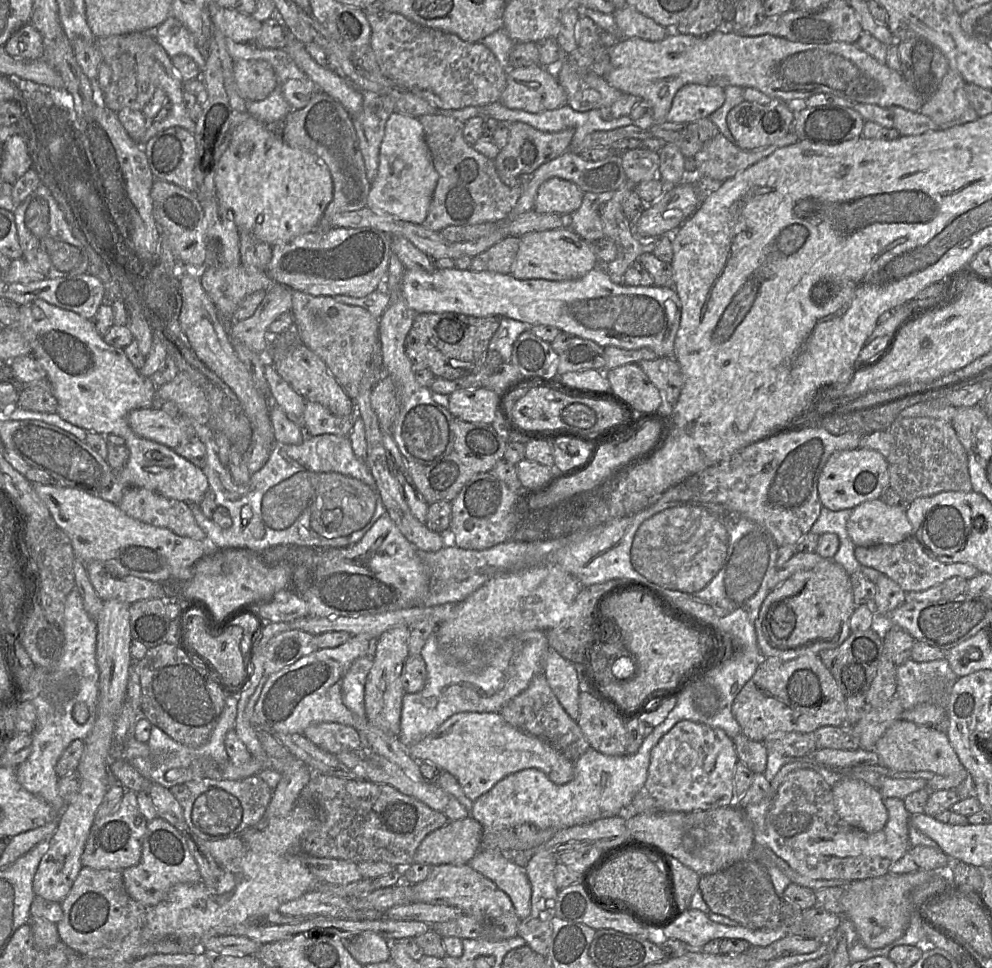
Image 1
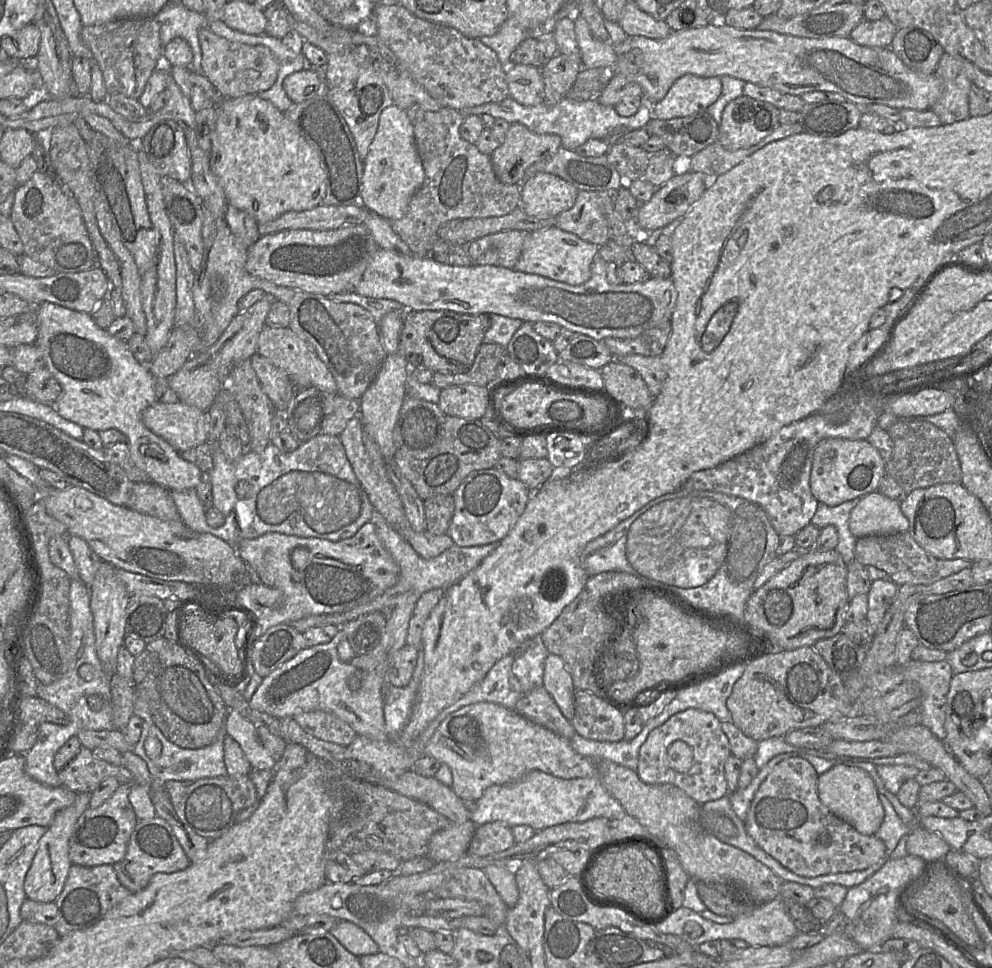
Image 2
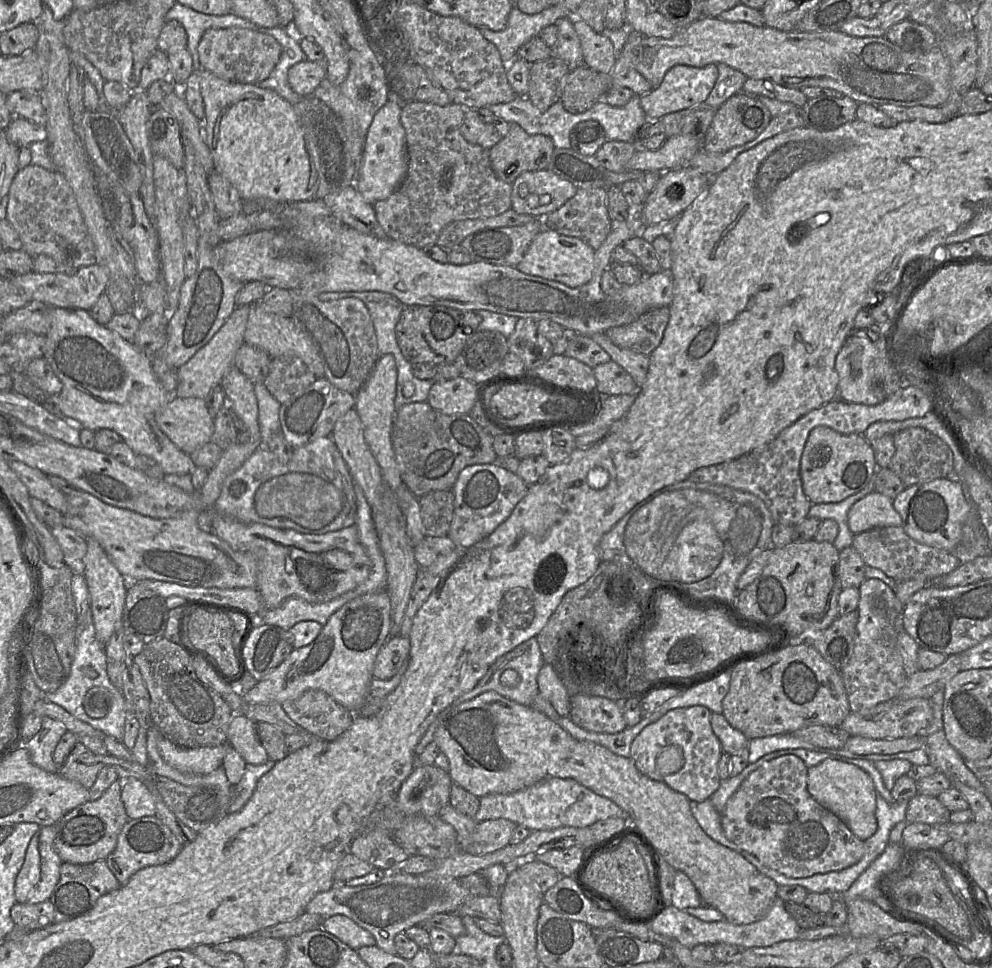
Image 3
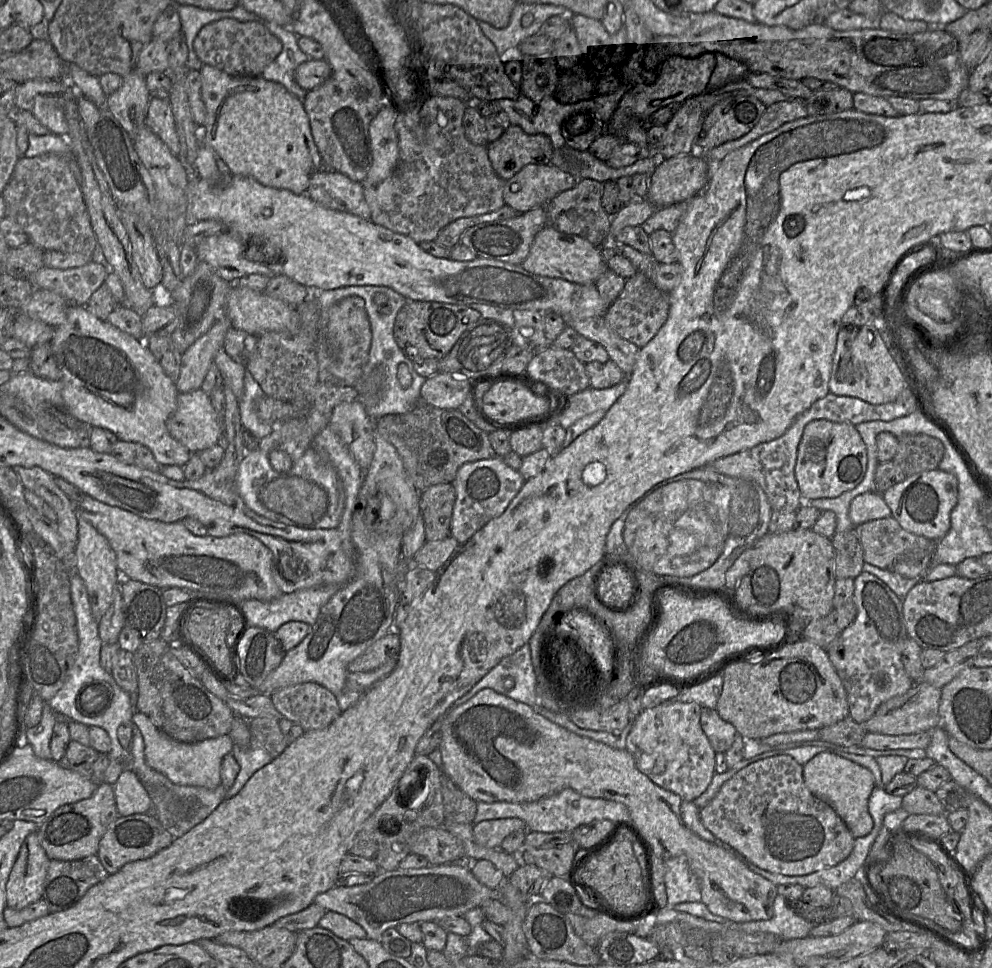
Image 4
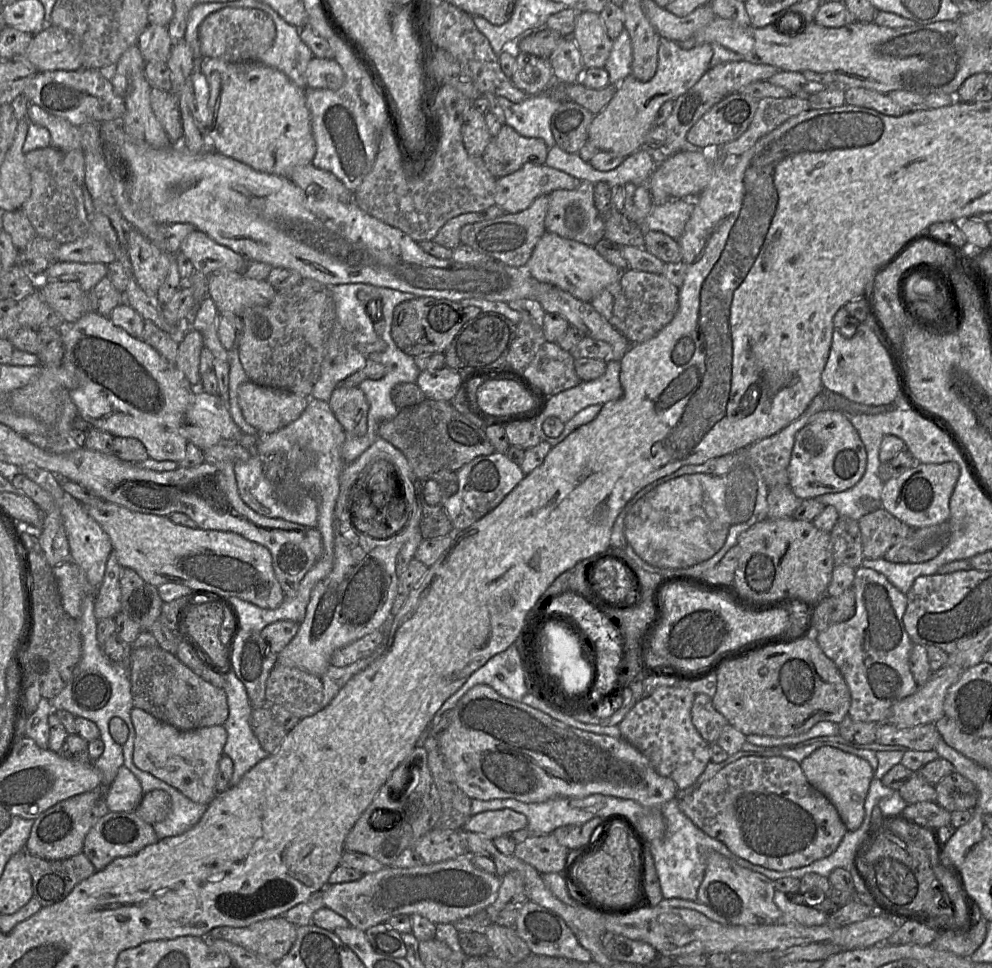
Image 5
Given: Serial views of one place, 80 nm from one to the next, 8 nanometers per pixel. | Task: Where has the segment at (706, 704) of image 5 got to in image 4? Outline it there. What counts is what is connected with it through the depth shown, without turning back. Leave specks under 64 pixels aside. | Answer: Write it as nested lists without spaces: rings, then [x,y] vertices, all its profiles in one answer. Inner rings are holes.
[[[702,707],[700,725],[716,753],[725,753],[738,734],[734,726],[724,721],[715,709]]]

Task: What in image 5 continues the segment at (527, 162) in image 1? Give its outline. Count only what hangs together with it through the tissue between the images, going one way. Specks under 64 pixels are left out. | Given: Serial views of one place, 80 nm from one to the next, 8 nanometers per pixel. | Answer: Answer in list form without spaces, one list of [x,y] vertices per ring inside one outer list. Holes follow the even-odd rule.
[[[503,124],[499,133],[491,137],[481,157],[490,173],[500,178],[514,173],[527,162],[545,164],[548,150],[542,139],[522,136]]]

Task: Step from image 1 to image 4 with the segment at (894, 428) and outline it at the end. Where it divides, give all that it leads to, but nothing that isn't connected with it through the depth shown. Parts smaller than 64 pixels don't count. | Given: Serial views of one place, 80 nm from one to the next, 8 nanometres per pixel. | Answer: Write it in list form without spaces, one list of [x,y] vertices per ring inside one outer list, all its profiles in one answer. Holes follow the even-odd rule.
[[[902,434],[895,436],[898,448],[891,459],[908,476],[939,469],[945,448],[937,438],[926,434]]]

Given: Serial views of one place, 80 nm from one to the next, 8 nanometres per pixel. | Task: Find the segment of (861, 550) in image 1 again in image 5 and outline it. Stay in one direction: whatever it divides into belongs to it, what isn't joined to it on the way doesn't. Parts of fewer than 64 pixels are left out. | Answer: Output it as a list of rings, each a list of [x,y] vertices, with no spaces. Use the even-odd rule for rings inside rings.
[[[884,508],[863,515],[858,521],[863,555],[866,559],[883,558],[887,550],[907,537],[912,528]]]

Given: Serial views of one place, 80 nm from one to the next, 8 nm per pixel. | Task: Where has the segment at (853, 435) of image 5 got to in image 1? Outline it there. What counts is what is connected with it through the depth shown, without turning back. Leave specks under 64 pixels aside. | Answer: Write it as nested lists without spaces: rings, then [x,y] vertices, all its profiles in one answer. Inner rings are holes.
[[[855,448],[834,452],[824,465],[818,478],[818,496],[823,507],[832,511],[853,509],[859,504],[879,499],[889,487],[886,458],[876,450]]]

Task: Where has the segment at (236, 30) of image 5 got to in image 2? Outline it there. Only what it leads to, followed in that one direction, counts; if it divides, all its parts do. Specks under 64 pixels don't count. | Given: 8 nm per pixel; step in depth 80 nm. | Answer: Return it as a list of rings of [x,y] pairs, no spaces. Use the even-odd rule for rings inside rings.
[[[207,27],[199,30],[201,69],[222,97],[241,97],[270,89],[277,80],[279,63],[271,50],[262,45],[232,42]]]

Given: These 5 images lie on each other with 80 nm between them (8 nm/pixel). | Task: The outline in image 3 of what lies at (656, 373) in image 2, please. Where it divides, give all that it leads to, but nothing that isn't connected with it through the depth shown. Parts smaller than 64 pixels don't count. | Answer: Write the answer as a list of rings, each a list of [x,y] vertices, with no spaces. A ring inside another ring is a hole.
[[[605,333],[590,336],[611,357],[611,359],[625,369],[638,386],[644,384],[649,369],[649,356],[615,345]]]

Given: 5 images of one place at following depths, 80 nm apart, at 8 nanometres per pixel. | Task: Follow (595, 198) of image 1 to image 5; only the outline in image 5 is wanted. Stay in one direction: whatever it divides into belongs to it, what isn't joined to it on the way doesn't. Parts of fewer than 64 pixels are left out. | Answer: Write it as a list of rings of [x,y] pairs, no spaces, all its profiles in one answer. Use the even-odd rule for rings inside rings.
[[[581,181],[576,189],[555,190],[548,195],[548,208],[545,216],[545,230],[558,236],[594,247],[604,238],[603,216],[598,212],[593,199],[594,184]]]

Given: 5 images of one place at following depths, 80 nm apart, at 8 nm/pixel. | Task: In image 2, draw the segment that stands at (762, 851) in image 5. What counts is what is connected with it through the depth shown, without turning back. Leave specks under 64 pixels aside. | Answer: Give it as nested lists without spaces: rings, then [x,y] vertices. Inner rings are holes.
[[[801,757],[778,763],[757,789],[743,821],[755,843],[785,868],[805,878],[861,871],[885,857],[886,846],[876,835],[863,835],[822,804],[816,770]]]

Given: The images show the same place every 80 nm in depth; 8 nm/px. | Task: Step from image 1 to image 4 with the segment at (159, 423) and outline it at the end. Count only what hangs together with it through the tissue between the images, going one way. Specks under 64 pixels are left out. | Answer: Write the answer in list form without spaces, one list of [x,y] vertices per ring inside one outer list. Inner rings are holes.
[[[201,388],[178,395],[177,408],[167,420],[167,429],[191,453],[208,449],[220,441],[218,413]]]

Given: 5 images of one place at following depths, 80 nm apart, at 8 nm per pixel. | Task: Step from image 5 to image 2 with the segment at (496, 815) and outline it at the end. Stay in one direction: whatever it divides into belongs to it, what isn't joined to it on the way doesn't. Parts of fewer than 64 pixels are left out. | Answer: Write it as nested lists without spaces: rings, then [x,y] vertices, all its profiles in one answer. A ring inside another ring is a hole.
[[[490,822],[477,826],[468,853],[484,857],[505,851],[515,844],[512,827],[502,822]]]

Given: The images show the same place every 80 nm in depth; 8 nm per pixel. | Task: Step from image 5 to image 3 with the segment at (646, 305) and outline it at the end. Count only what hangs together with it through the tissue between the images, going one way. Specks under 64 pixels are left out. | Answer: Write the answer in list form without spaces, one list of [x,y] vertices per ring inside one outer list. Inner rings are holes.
[[[660,307],[646,312],[630,324],[610,328],[605,334],[620,348],[649,356],[660,345],[669,318],[669,307]]]

